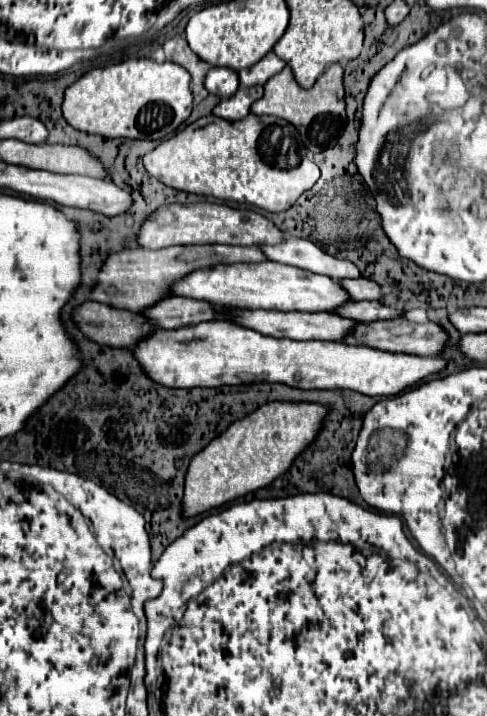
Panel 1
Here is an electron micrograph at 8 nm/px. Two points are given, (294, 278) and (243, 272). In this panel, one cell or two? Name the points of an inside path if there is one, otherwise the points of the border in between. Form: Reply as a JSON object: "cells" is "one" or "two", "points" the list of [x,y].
{"cells":"one","points":[[268,291]]}

